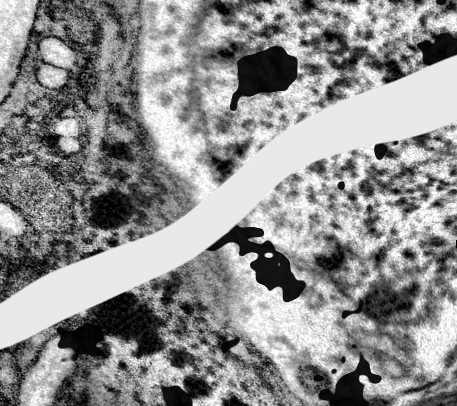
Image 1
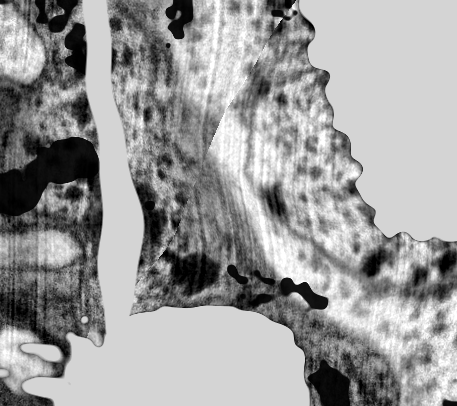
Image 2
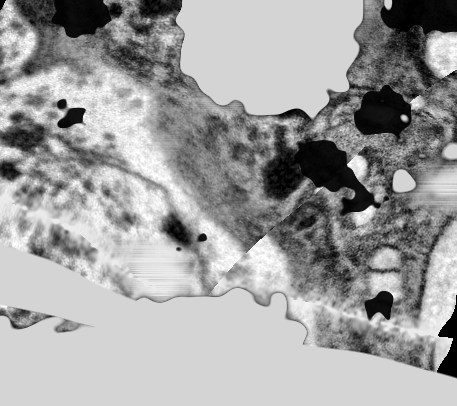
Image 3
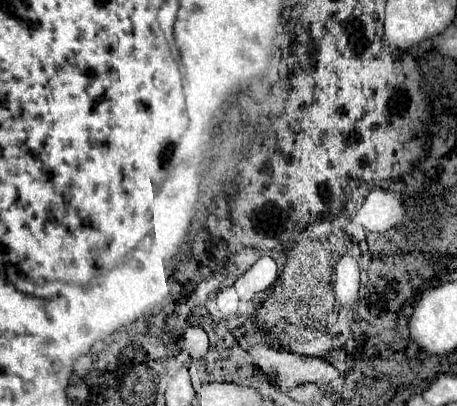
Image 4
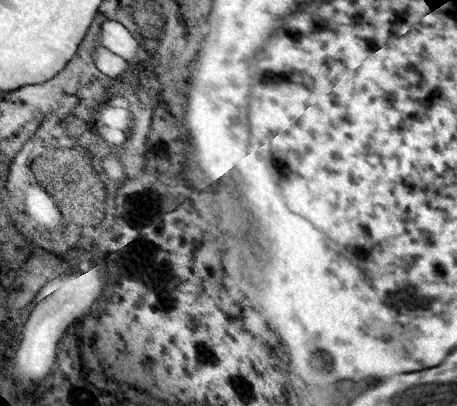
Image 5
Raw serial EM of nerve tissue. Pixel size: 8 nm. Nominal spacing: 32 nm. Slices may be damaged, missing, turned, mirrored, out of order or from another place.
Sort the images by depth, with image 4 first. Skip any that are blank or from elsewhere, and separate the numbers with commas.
4, 3, 2, 5, 1

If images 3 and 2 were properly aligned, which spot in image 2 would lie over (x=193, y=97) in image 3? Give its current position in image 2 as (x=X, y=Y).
(x=173, y=131)

